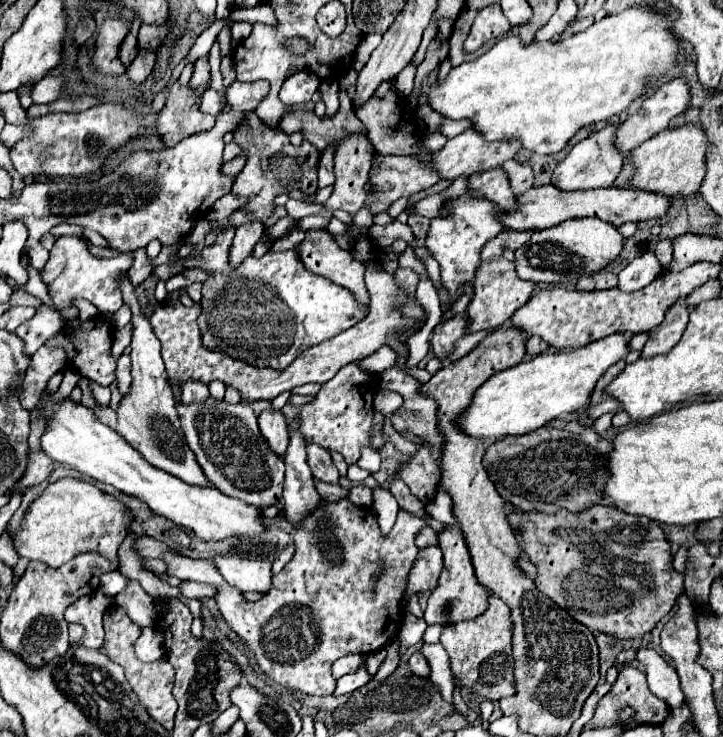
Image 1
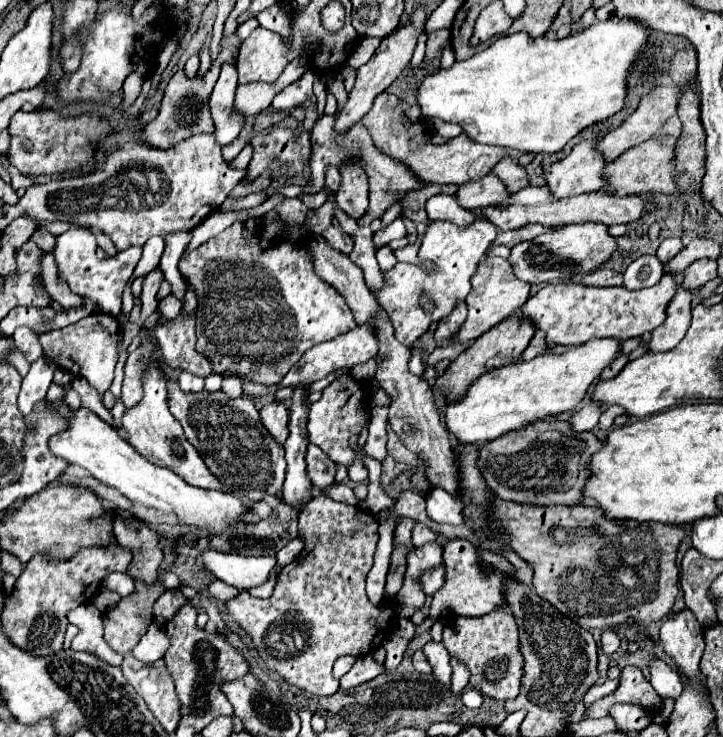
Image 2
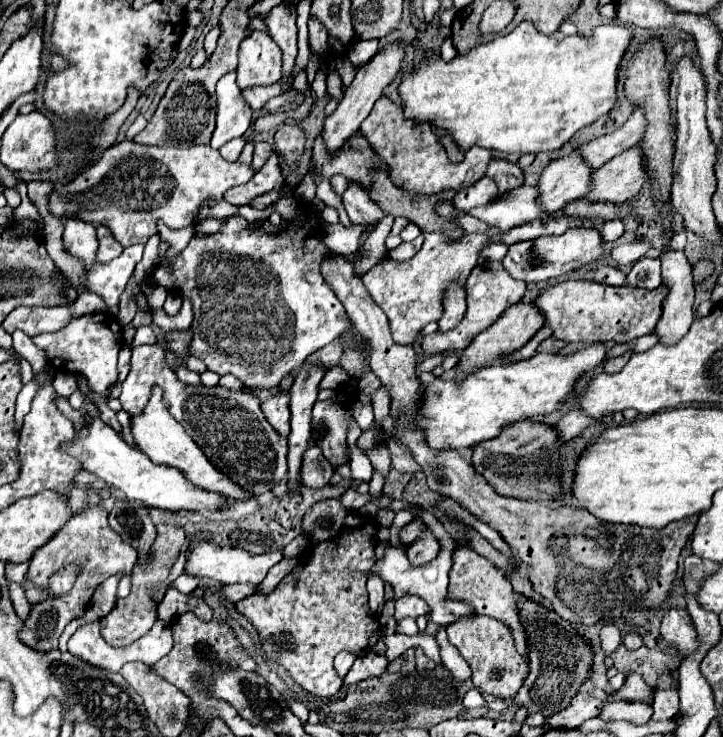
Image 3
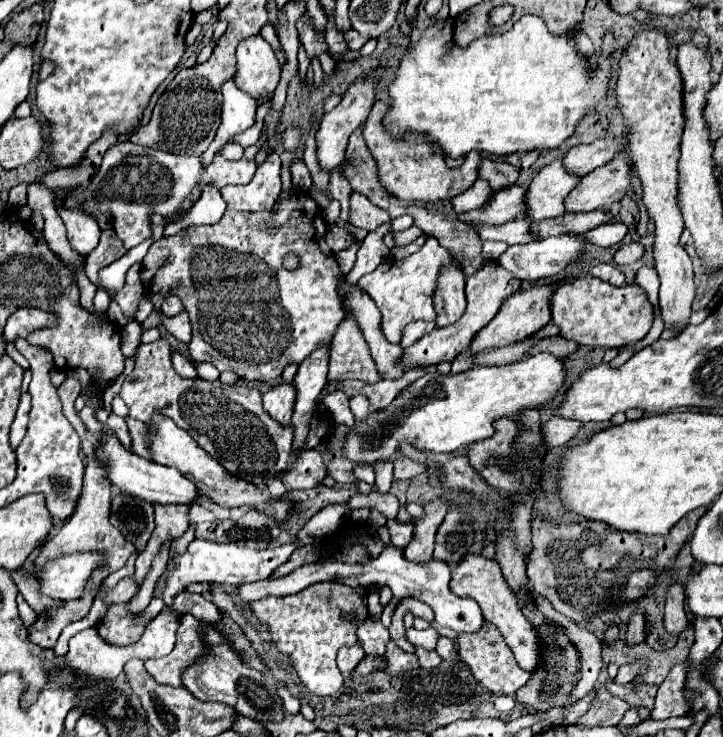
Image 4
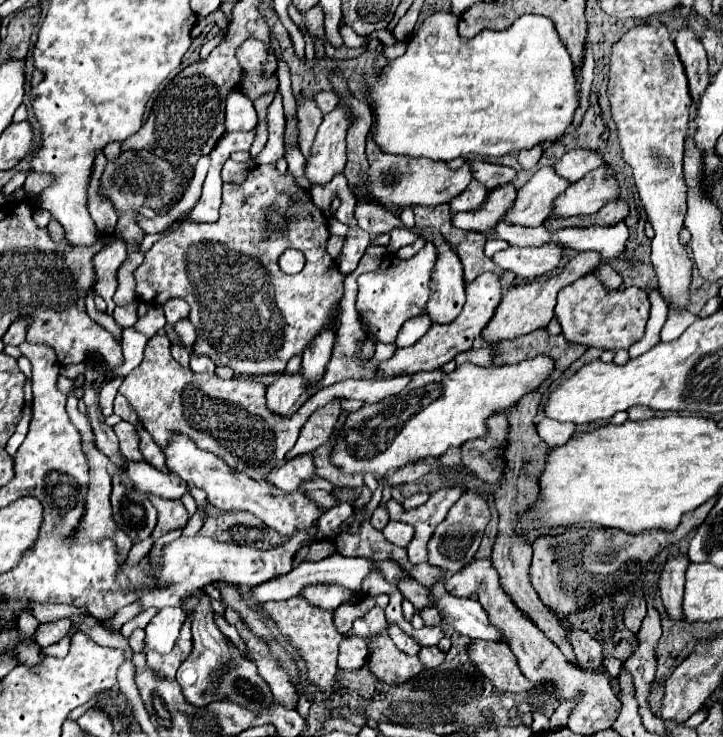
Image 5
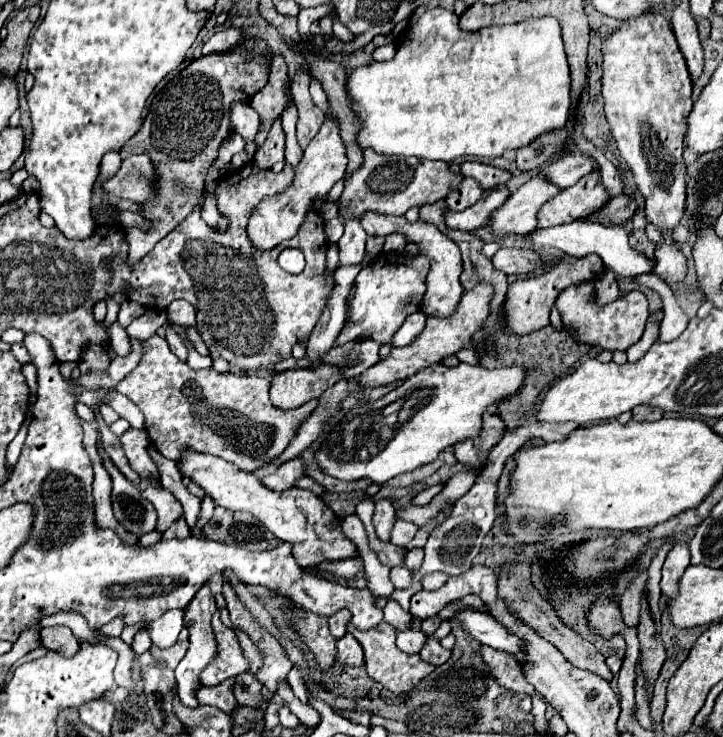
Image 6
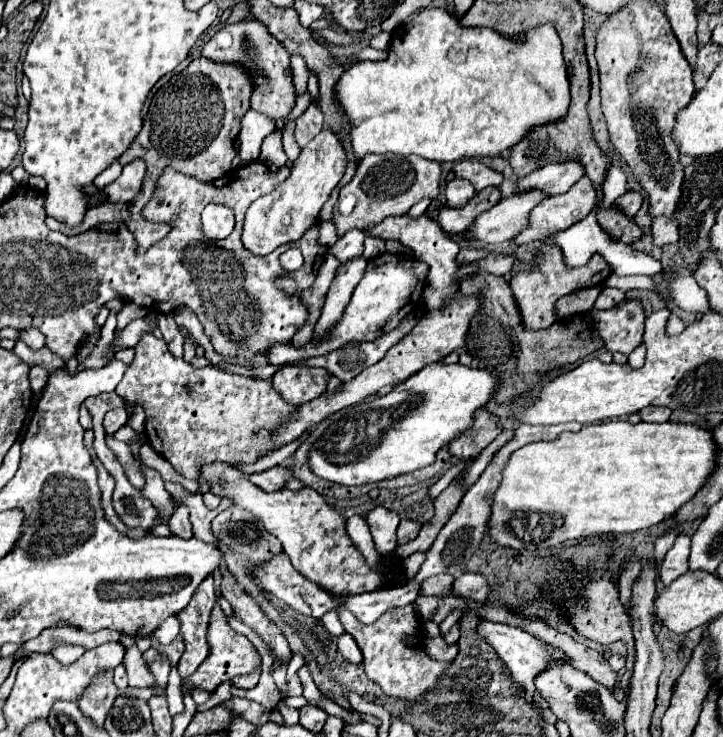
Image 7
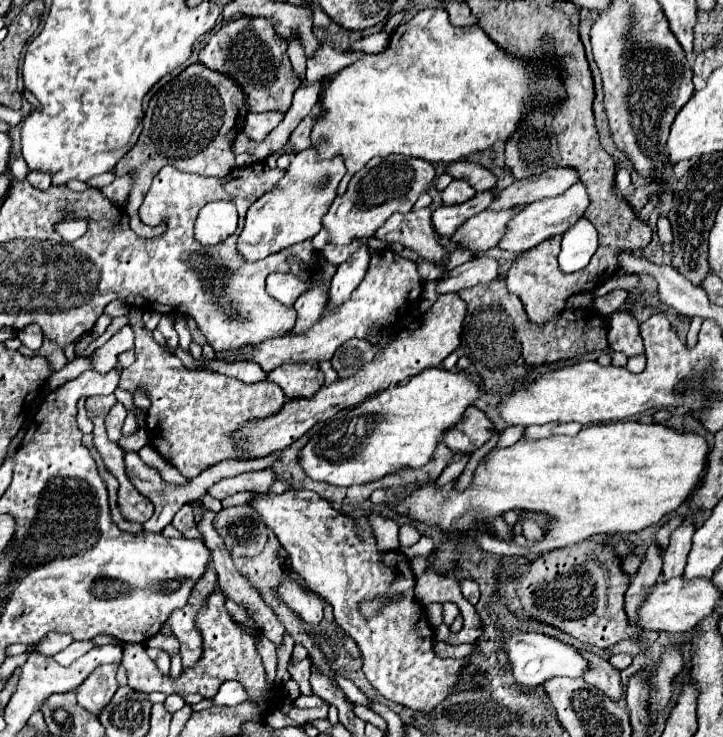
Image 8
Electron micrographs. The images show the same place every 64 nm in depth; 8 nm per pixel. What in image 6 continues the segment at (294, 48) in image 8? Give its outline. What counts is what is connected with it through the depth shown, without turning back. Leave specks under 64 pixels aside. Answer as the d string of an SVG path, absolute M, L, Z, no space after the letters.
M298 70L294 82L292 82L292 96L298 108L298 124L296 124L296 134L298 134L298 144L304 150L308 142L316 136L318 128L322 126L326 114L314 106L310 92L308 92L310 76L302 70Z

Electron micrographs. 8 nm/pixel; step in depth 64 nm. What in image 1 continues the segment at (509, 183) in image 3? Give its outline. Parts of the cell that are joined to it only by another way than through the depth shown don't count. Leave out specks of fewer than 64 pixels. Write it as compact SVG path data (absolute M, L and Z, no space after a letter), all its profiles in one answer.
M508 160L504 164L504 168L506 168L506 174L512 180L510 184L512 184L512 192L516 196L520 196L522 192L526 192L526 190L530 190L534 186L534 172L532 172L532 168L528 164L520 164L516 160Z

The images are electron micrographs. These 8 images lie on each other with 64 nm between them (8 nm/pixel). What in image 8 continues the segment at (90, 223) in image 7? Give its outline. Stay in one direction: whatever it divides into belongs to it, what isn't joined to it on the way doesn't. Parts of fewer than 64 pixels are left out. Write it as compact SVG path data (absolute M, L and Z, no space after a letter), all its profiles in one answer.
M86 220L63 221L56 225L55 230L66 240L72 242L87 231Z

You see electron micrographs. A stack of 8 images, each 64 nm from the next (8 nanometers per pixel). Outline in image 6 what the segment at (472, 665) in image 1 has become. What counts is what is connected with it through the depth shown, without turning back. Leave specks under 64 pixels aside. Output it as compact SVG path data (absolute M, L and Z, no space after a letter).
M482 646L480 654L482 654L482 660L488 666L490 674L496 678L496 682L500 686L514 690L514 692L534 694L534 686L526 682L526 678L520 672L520 664L514 656L510 656L504 650L496 650L492 646Z

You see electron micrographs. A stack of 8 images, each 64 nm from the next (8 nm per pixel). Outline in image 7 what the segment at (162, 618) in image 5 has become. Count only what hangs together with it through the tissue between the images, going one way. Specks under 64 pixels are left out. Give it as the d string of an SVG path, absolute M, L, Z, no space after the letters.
M172 614L154 630L152 636L158 638L160 644L170 644L178 634L180 634L180 622L178 622L178 616Z

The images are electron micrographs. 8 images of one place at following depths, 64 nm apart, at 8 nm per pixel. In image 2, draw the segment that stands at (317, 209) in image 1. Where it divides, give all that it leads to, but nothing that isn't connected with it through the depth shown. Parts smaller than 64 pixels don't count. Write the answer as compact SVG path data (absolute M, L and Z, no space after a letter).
M286 198L286 200L284 200L280 206L276 206L274 210L282 216L282 220L284 220L286 224L302 224L304 218L306 218L306 214L308 214L308 208L306 208L298 198Z

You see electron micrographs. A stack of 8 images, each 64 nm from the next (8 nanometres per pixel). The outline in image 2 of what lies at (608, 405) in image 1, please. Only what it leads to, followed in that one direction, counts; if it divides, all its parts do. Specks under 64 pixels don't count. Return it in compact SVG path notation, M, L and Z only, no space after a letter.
M584 404L584 408L580 408L572 418L570 418L570 424L574 426L574 430L592 430L596 424L598 424L598 418L604 414L608 406L602 406L602 404Z

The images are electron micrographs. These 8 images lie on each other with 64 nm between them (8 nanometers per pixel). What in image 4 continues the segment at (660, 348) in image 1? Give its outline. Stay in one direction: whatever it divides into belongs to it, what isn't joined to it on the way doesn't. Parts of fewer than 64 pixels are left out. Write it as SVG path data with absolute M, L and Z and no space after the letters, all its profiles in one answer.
M644 30L640 32L628 52L620 60L618 70L618 108L624 114L630 142L630 158L636 174L644 186L644 204L650 218L656 224L654 242L654 266L660 276L660 312L666 328L674 328L680 334L690 320L694 282L692 262L686 250L678 244L684 228L682 214L676 206L676 184L678 184L678 144L682 136L682 80L678 68L668 60L668 40L664 32Z

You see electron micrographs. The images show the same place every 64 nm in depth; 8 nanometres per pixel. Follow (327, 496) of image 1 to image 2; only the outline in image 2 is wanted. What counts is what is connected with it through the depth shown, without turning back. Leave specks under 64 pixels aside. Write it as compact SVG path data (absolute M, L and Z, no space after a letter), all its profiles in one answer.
M332 484L332 486L324 488L322 494L330 496L332 500L340 500L340 502L346 502L346 504L356 504L356 496L354 496L352 488L344 486L344 484Z

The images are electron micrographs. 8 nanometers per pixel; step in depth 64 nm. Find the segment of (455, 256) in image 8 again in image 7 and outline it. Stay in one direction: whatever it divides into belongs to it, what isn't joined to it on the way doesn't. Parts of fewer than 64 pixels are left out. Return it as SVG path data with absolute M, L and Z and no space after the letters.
M462 248L460 254L458 254L458 262L466 264L466 262L472 262L472 260L480 260L487 255L489 255L489 252L480 250L480 248Z

